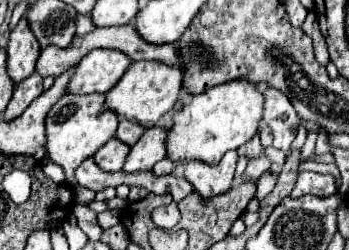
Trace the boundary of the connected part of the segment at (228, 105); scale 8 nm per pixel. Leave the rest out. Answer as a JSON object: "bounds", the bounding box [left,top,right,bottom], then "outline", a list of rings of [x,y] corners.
{"bounds":[165,79,263,165],"outline":[[[247,79],[217,85],[209,91],[193,95],[179,113],[173,115],[173,125],[165,139],[167,157],[171,161],[201,161],[215,165],[229,149],[245,145],[259,129],[263,115],[263,95]]]}

